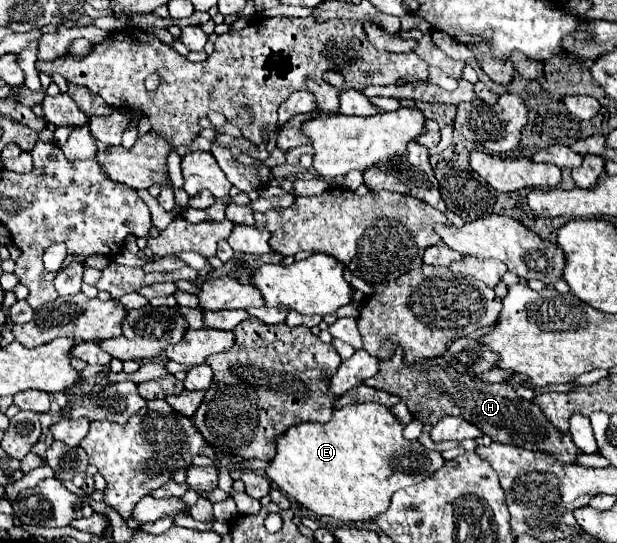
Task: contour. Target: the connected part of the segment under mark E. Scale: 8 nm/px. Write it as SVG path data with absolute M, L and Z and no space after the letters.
M380 403L346 405L336 409L328 423L300 423L280 435L276 439L276 455L268 463L264 473L282 493L290 495L316 515L328 515L342 523L376 519L376 515L388 509L390 497L398 489L420 483L444 463L438 451L430 451L418 441L406 441L402 429L404 427L396 421L392 411L382 407Z

